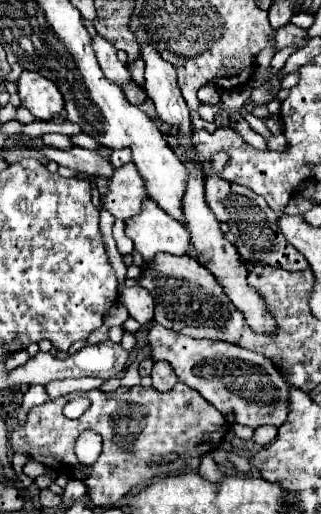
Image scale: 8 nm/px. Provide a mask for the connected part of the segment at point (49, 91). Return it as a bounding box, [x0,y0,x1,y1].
[18,70,64,120]

